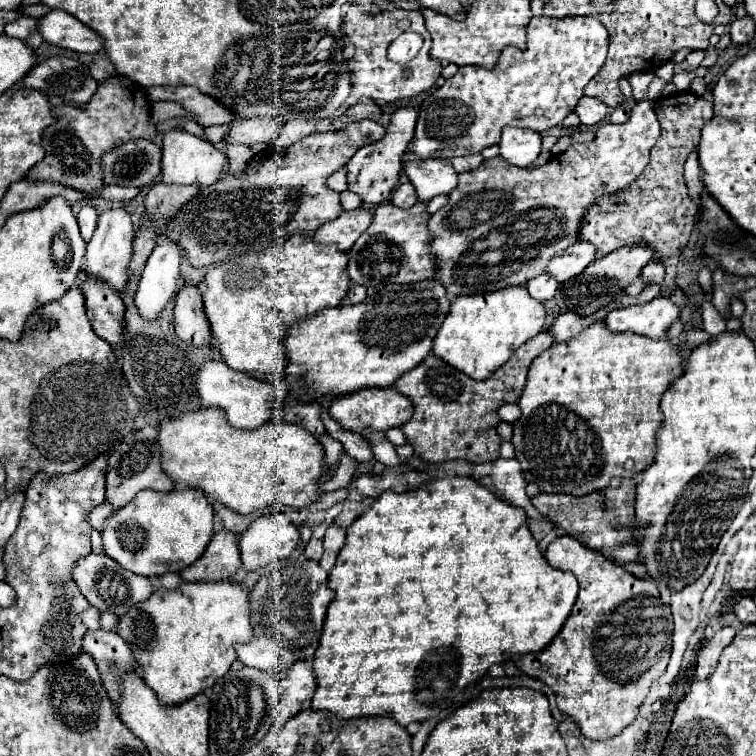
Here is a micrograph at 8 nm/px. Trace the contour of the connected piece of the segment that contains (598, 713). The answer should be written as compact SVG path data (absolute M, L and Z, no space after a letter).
M568 534L556 538L546 548L544 556L552 568L570 570L580 582L580 592L568 620L550 646L536 654L522 654L516 664L520 664L518 668L524 674L540 678L554 690L558 708L576 718L582 736L590 740L606 740L622 732L636 718L644 698L650 692L650 686L664 674L672 650L672 614L668 604L660 600L656 582L636 578L614 560L584 546L580 540Z

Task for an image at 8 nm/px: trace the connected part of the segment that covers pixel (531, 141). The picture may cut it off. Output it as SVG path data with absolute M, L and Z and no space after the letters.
M510 128L502 130L502 138L498 142L500 156L514 166L528 168L540 154L542 136L528 128Z

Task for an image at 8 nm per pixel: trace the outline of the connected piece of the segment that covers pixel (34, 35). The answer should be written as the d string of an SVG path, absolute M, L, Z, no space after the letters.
M20 16L18 20L8 22L6 28L4 28L4 34L10 36L10 38L22 40L32 50L36 50L42 44L42 38L40 38L40 34L36 30L36 20L28 18L28 16Z

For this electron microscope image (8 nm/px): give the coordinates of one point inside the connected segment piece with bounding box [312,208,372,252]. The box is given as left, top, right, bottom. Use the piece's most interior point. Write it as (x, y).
(343, 231)

